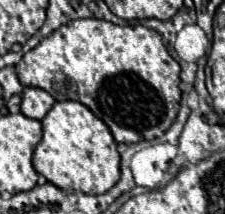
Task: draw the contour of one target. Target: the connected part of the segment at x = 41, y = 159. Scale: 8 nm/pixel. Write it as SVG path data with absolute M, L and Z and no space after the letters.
M76 100L56 102L42 120L42 140L32 158L34 170L62 190L104 194L120 178L120 154L108 126Z

